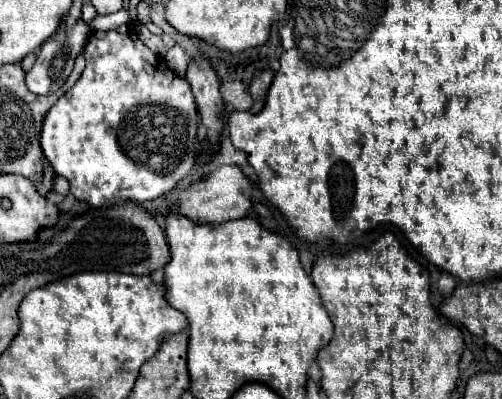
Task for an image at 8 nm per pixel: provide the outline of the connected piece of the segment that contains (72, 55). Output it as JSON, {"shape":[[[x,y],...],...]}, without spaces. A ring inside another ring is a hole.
{"shape":[[[66,16],[60,20],[60,26],[58,30],[40,46],[38,50],[38,56],[36,56],[36,62],[34,66],[26,72],[26,86],[30,92],[34,94],[50,94],[54,90],[58,90],[58,86],[62,86],[66,82],[66,78],[70,76],[72,68],[74,68],[74,60],[78,54],[82,54],[86,42],[88,42],[88,36],[90,36],[90,28],[84,20],[78,20],[72,30],[66,28]]]}

